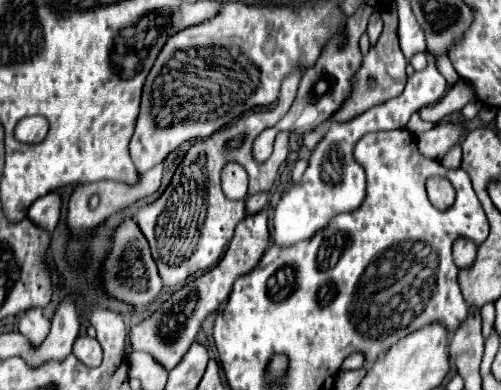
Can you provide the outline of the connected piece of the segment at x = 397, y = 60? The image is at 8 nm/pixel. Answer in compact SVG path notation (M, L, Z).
M384 24L384 30L382 30L378 42L364 56L364 60L360 64L360 72L352 78L352 92L348 94L348 100L344 100L342 108L328 122L348 122L348 120L360 116L362 112L366 112L368 108L384 104L384 102L400 96L400 92L404 92L404 84L408 80L408 76L406 76L408 62L406 62L404 54L400 52L396 28L398 28L398 24Z

